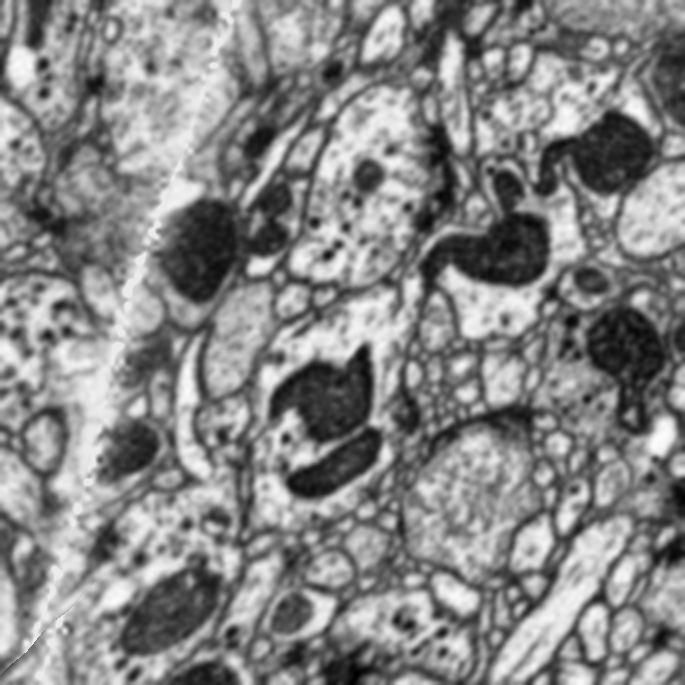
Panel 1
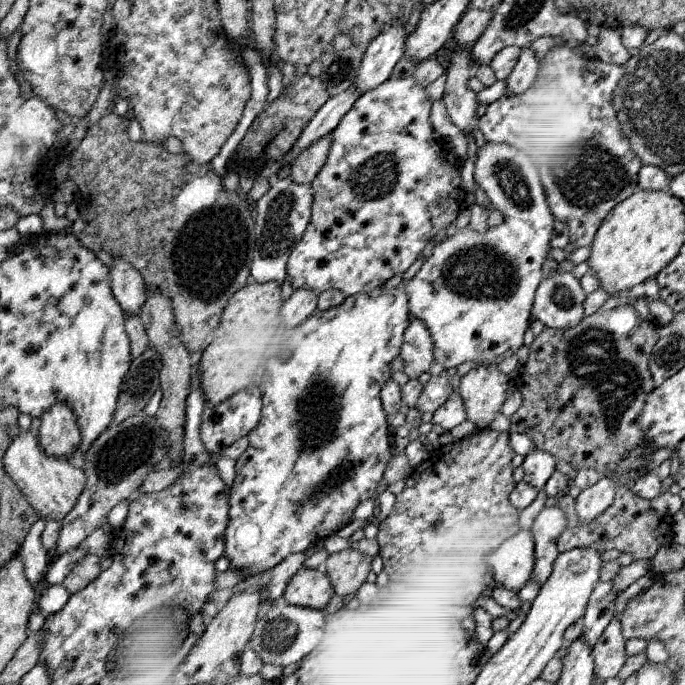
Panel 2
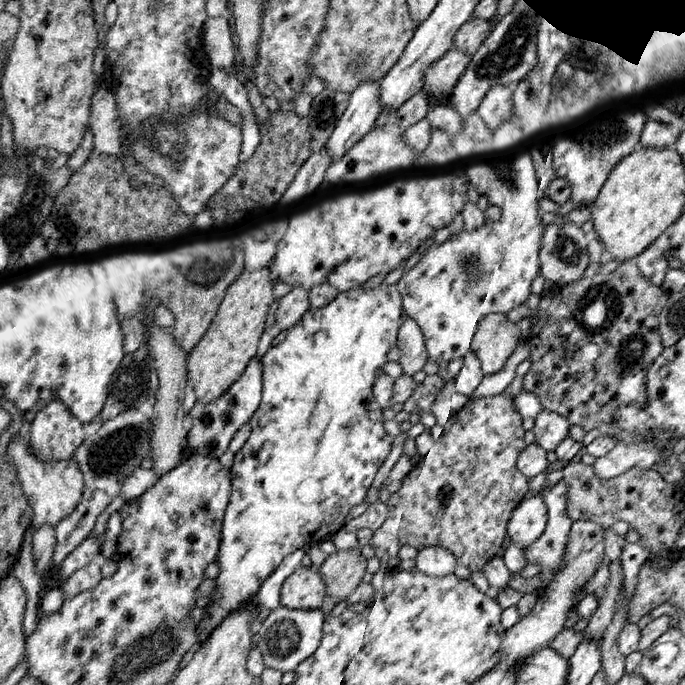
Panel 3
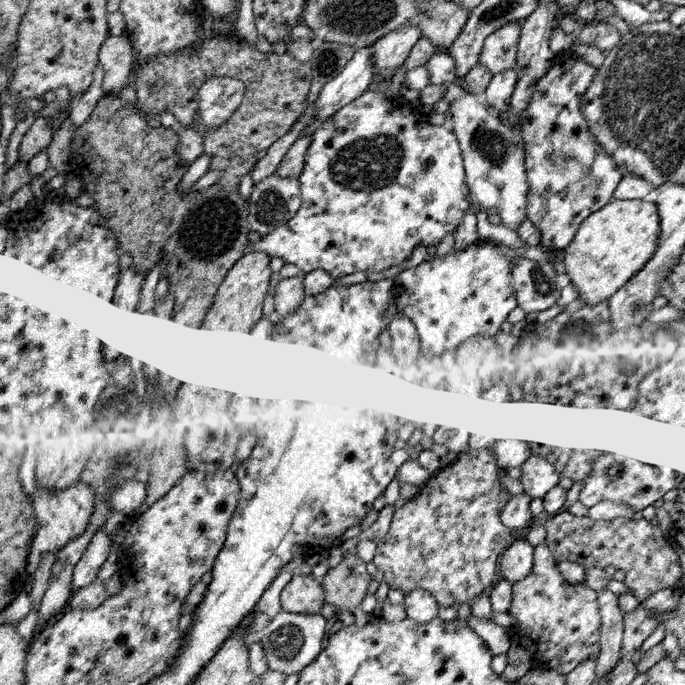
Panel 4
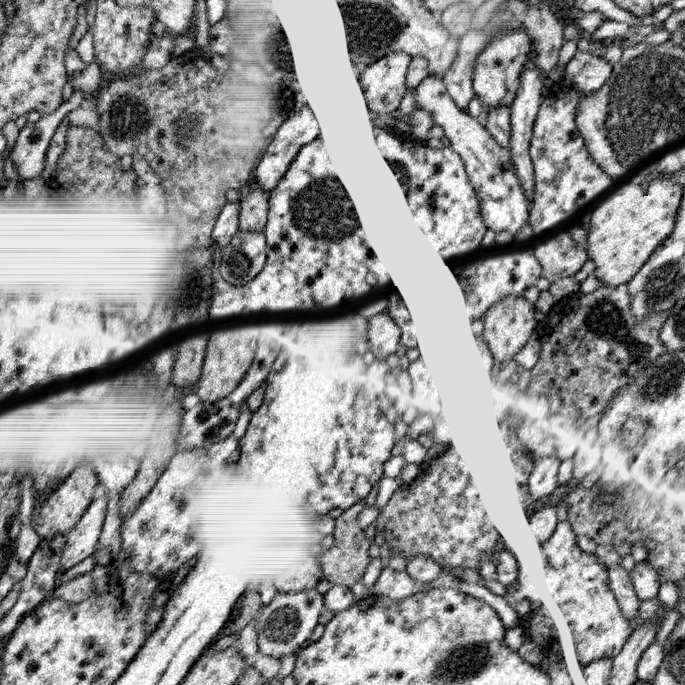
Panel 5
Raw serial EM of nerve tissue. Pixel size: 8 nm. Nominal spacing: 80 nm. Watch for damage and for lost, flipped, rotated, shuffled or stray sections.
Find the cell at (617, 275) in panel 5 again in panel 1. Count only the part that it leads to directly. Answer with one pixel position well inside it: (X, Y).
(663, 211)

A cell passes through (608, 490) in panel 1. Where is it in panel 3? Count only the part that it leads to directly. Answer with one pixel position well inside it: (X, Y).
(645, 456)

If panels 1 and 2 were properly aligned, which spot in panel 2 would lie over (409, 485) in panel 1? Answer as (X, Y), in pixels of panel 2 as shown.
(392, 509)

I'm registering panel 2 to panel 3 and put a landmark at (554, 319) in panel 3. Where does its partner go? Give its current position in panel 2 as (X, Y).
(542, 358)

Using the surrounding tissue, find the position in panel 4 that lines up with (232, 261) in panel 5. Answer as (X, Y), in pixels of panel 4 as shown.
(260, 208)

